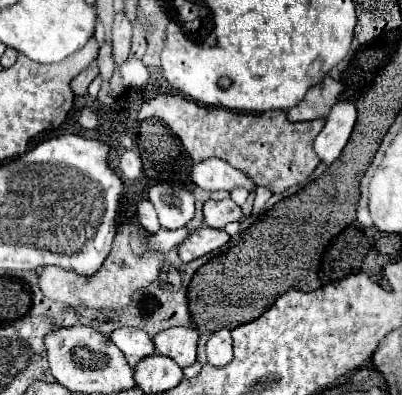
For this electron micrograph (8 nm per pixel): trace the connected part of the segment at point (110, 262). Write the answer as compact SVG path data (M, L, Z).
M123 226L119 228L119 234L113 242L113 250L107 258L107 262L101 266L101 270L89 278L85 276L77 276L71 270L63 270L63 268L55 268L55 266L45 266L37 272L37 280L39 280L39 288L43 292L43 296L69 304L69 306L87 306L87 308L123 308L129 304L129 298L135 290L151 284L161 270L163 264L163 256L157 252L149 252L145 256L135 256L131 246L129 246L129 228Z

